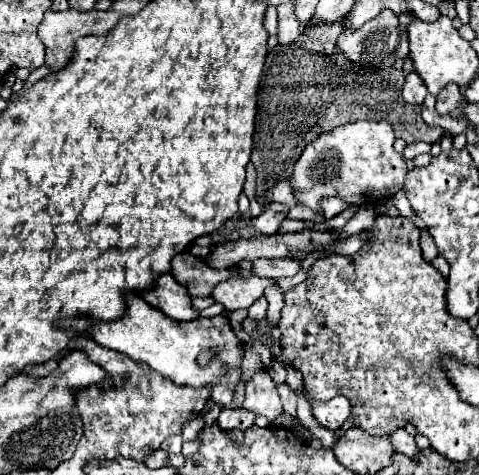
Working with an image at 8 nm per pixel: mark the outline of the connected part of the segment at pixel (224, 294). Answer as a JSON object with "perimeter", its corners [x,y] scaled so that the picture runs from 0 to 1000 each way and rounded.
{"perimeter":[[[493,581],[459,594],[443,627],[459,636],[472,653],[497,653],[497,648],[522,648],[530,632],[551,623],[551,611],[559,602],[572,602],[572,589],[543,585],[543,581]]]}

